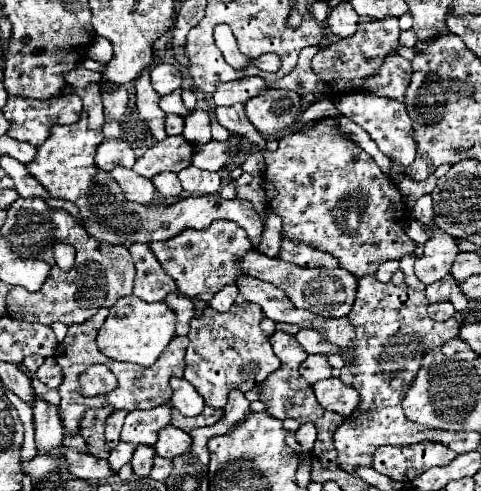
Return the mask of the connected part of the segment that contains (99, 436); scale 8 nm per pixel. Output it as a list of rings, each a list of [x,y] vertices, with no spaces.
[[[96,407],[96,409],[88,409],[82,415],[80,435],[86,439],[88,445],[92,445],[92,447],[104,447],[106,445],[104,423],[112,413],[114,413],[114,407]]]

